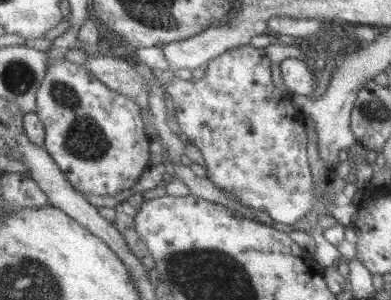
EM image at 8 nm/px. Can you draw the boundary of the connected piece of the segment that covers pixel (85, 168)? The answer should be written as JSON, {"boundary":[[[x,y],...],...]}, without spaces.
{"boundary":[[[53,61],[48,68],[46,79],[38,91],[37,115],[45,124],[46,150],[51,152],[59,168],[67,175],[69,182],[79,191],[113,197],[137,185],[143,171],[151,167],[149,143],[151,137],[145,131],[145,121],[139,103],[113,91],[102,83],[85,64],[71,61]]]}

